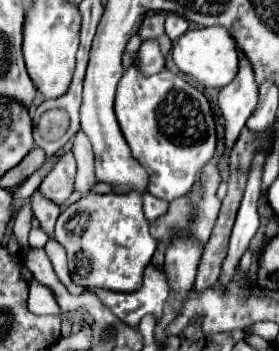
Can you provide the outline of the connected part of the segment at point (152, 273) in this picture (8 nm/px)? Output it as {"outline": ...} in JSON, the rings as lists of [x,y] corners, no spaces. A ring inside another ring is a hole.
{"outline":[[[153,263],[147,265],[143,283],[133,293],[113,293],[113,291],[99,291],[99,297],[103,303],[109,305],[109,309],[127,325],[137,327],[139,321],[145,315],[153,315],[155,321],[161,321],[163,307],[167,305],[171,295],[171,285],[167,279],[167,273],[163,267],[157,267]]]}

